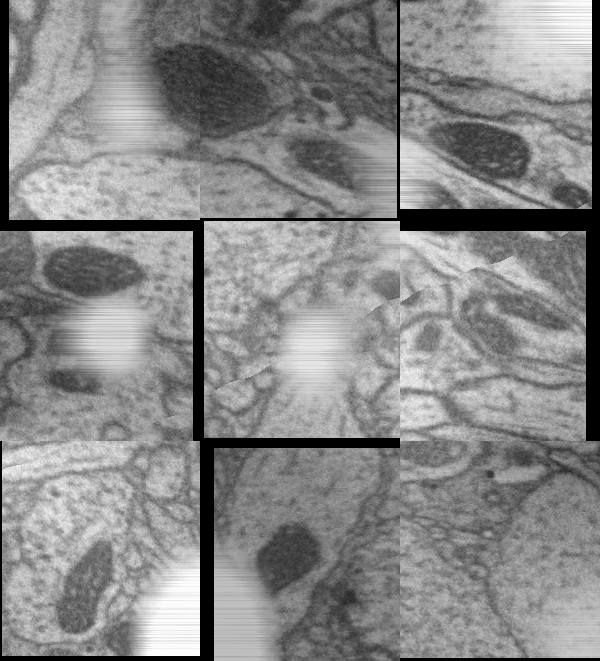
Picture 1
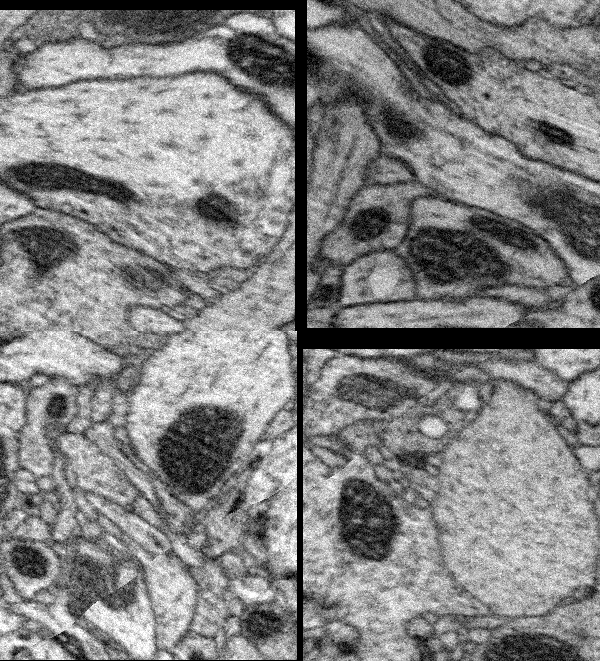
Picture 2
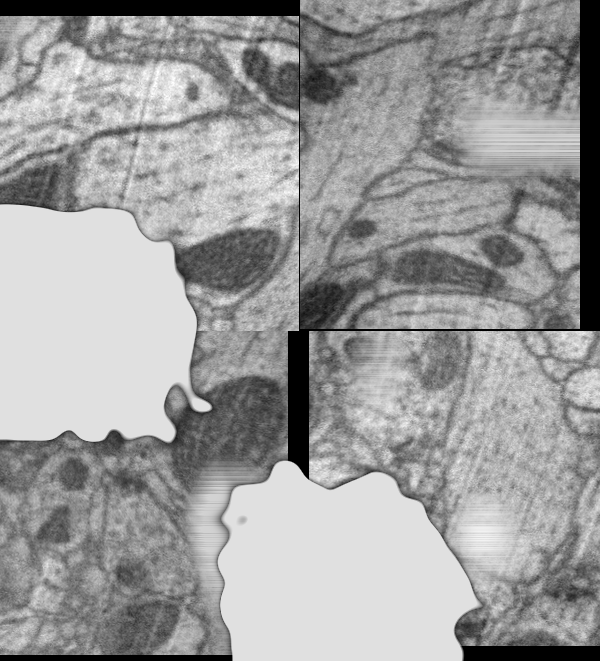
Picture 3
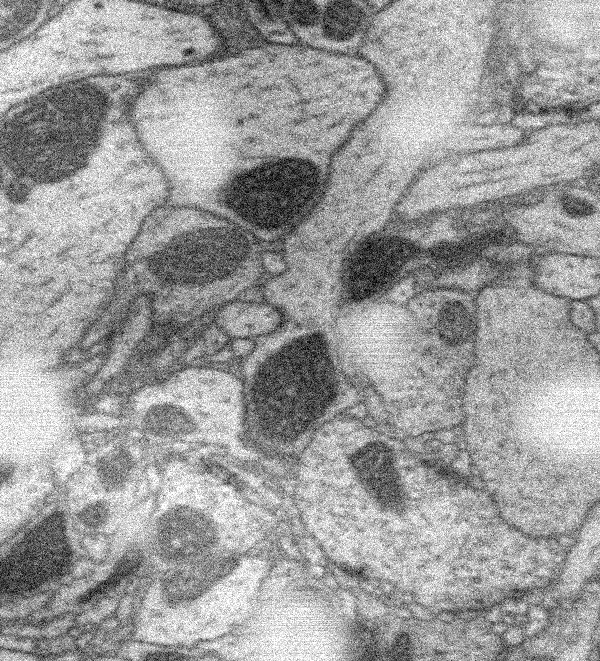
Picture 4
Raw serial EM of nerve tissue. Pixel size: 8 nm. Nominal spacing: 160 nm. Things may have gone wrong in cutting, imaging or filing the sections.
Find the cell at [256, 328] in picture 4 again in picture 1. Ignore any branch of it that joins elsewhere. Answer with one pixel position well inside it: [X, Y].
[231, 390]

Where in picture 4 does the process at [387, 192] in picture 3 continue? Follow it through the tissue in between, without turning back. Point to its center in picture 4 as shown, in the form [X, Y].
[467, 140]

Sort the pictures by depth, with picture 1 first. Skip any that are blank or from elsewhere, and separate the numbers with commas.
1, 2, 3, 4

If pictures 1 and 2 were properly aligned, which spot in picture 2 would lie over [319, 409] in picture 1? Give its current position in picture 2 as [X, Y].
[244, 335]

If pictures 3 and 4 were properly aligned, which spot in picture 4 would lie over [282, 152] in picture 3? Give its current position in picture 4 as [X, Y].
[320, 90]

